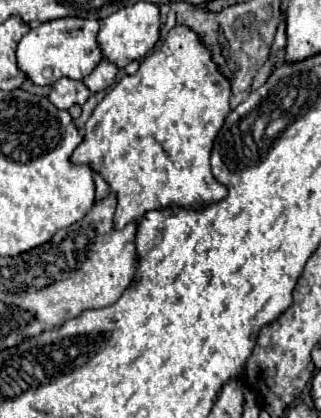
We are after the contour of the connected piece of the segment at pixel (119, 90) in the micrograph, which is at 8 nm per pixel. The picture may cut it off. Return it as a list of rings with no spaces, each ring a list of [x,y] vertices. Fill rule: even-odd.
[[[185,25],[173,27],[167,39],[143,59],[139,71],[135,75],[123,75],[105,95],[85,123],[85,141],[73,151],[71,159],[75,163],[89,163],[91,169],[105,177],[111,191],[117,193],[115,229],[123,229],[129,221],[141,219],[151,209],[163,209],[167,205],[201,207],[227,197],[227,187],[211,173],[209,155],[225,115],[231,111],[229,97],[231,81],[219,71],[203,37]]]

